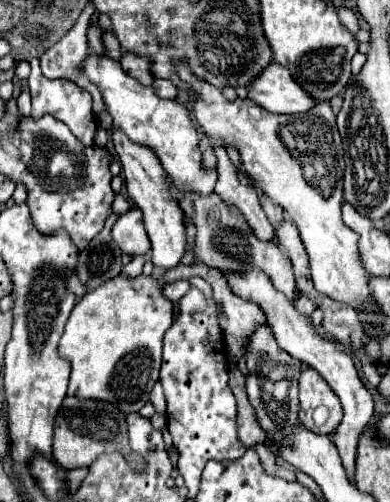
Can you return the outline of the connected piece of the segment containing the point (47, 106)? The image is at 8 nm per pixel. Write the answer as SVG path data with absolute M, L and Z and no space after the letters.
M31 59L31 75L29 75L29 89L31 89L31 99L33 99L33 119L41 119L43 115L53 115L59 121L63 121L73 135L83 143L83 145L95 145L93 137L97 131L97 119L91 111L91 95L81 89L79 85L75 85L69 79L47 79L41 73L39 67L39 59Z

